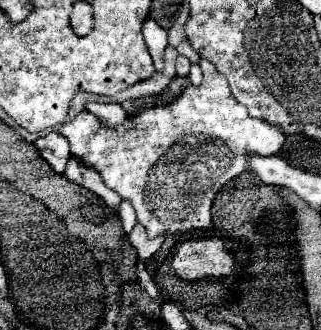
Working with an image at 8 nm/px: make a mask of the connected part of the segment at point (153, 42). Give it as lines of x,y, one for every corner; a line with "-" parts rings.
146,19
144,27
142,27
142,33
144,33
144,41
150,49
150,55
154,59
156,69
162,69
164,67
164,49
168,45
166,29
162,29
154,19

